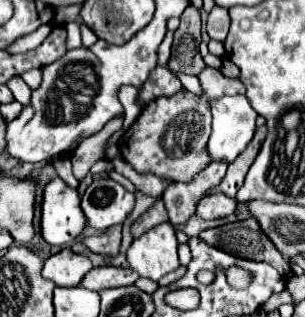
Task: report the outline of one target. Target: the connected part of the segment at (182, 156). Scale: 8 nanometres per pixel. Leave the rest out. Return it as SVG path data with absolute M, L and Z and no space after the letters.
M205 68L199 74L205 96L197 98L191 92L181 92L175 96L161 96L149 102L139 118L119 140L119 150L123 158L141 174L155 174L159 178L169 178L173 182L189 182L197 172L207 168L207 140L211 134L211 112L209 100L221 98L225 94L245 94L245 86L239 78L225 78L215 68Z

